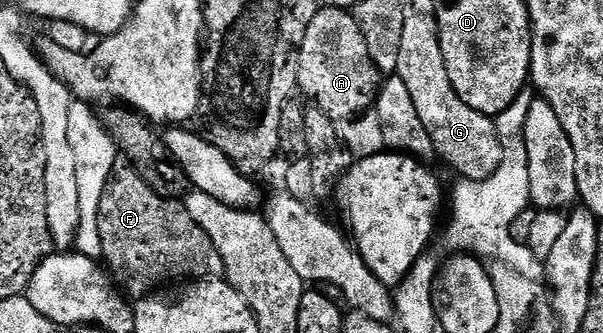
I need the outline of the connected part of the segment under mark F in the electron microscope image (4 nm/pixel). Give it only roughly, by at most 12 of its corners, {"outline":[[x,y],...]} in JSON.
{"outline":[[116,159],[101,194],[103,260],[135,298],[222,277],[186,203]]}

